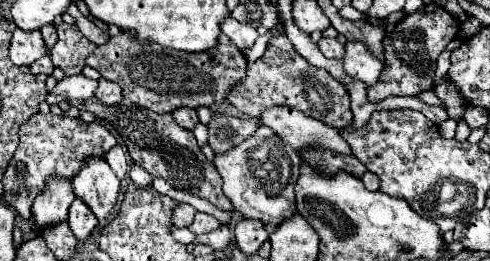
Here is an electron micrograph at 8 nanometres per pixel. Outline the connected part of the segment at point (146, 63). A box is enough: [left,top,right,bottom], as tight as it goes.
[87,30,247,114]

